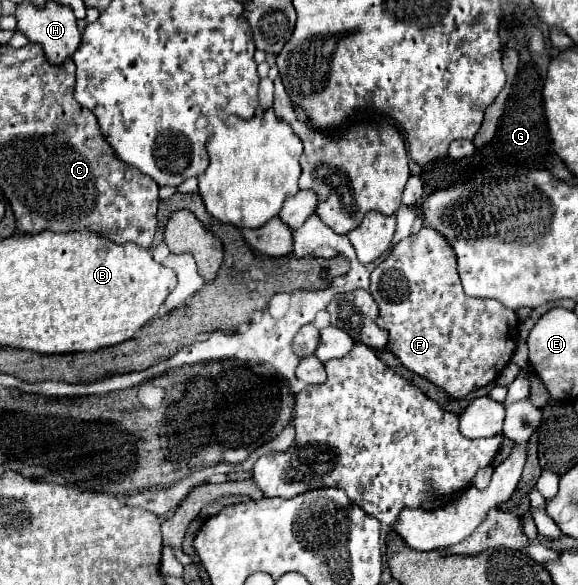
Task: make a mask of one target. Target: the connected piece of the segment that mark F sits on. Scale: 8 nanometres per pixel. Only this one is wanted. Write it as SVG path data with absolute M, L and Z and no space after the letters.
M422 227L416 235L402 239L372 271L370 281L370 291L380 307L378 325L390 333L388 351L392 351L406 369L446 389L450 397L462 399L470 391L490 385L510 363L516 349L516 337L510 331L510 325L518 325L516 313L494 299L476 299L464 293L456 271L456 255L436 231Z

